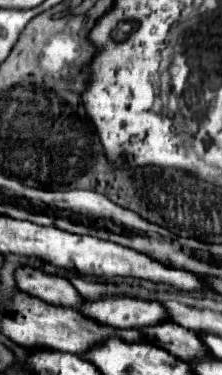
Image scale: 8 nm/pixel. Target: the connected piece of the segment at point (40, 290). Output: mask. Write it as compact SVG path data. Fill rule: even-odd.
M22 268L16 274L18 288L38 296L50 304L60 304L68 308L82 308L86 300L80 296L80 292L70 284L68 278L62 276L52 276L36 268Z

